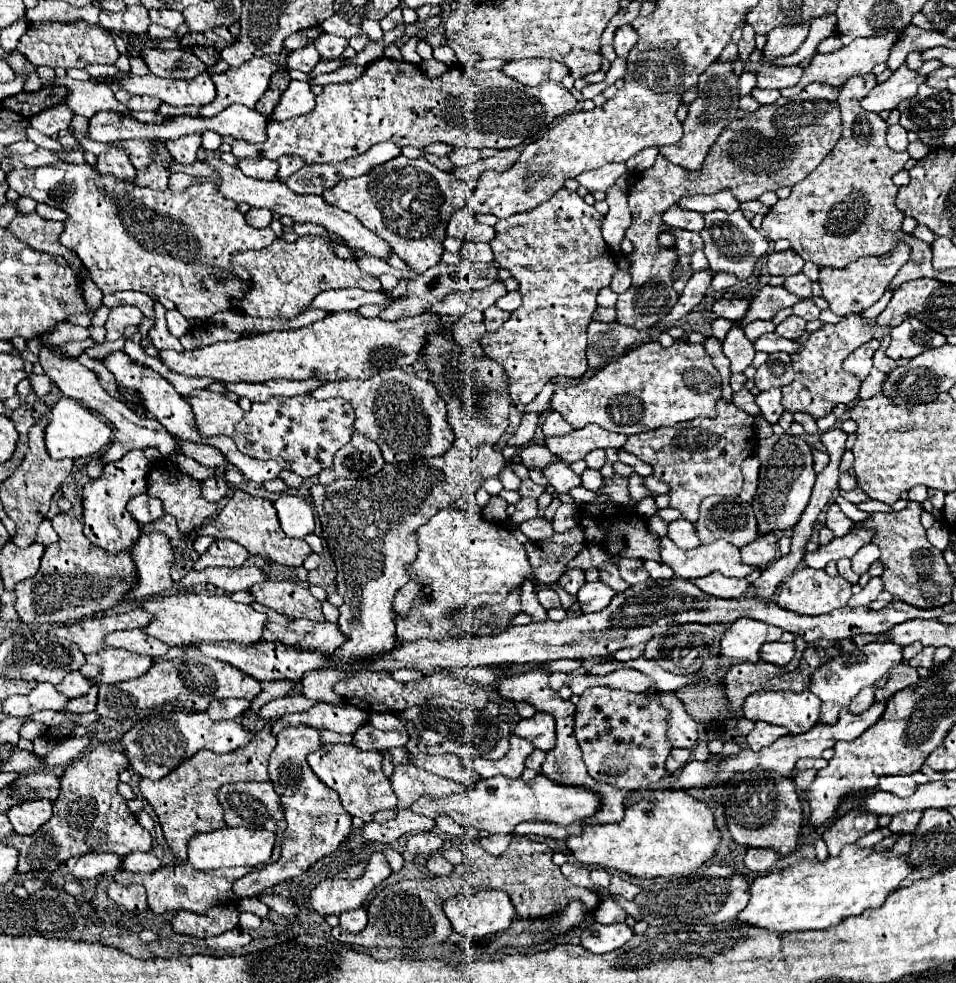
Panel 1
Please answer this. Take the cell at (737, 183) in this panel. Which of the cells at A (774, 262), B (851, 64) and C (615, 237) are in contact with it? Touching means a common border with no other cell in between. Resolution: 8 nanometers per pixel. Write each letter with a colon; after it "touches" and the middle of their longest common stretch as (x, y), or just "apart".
A: apart
B: touches (809, 84)
C: touches (630, 215)

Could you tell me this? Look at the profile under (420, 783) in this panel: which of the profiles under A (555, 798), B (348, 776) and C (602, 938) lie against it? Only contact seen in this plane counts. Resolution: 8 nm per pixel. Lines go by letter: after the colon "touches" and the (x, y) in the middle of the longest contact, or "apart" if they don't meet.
A: touches (436, 798)
B: touches (390, 808)
C: apart

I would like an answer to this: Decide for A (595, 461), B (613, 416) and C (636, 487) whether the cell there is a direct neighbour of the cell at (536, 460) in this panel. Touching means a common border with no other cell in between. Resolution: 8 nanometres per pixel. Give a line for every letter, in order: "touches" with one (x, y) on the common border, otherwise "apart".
A: apart
B: apart
C: apart

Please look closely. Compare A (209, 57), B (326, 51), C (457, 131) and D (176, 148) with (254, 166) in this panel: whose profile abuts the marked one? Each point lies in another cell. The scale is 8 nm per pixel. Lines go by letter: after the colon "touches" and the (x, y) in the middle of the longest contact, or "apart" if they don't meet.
A: apart
B: apart
C: touches (258, 157)
D: apart

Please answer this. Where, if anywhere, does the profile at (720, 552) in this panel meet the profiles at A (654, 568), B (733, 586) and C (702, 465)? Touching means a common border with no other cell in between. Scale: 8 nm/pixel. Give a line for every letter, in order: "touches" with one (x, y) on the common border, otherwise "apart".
A: touches (668, 566)
B: touches (720, 573)
C: apart

